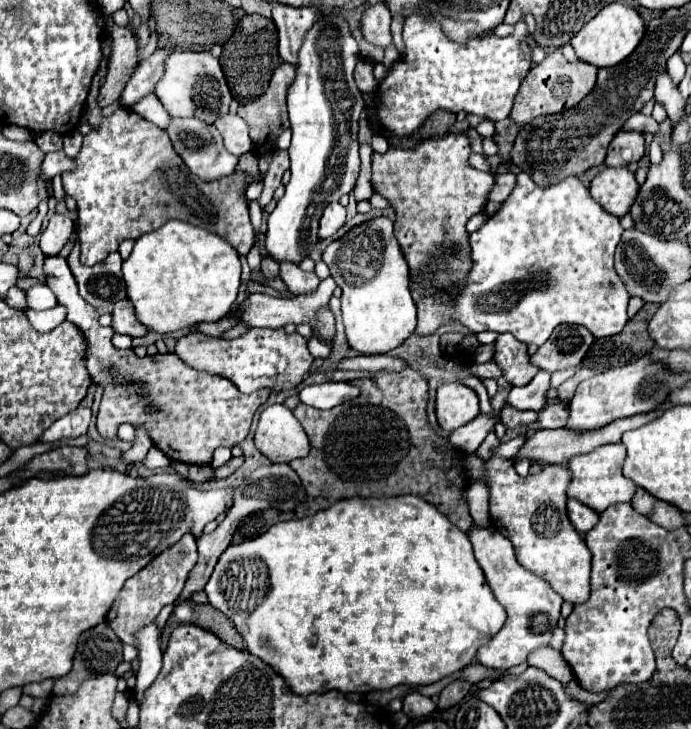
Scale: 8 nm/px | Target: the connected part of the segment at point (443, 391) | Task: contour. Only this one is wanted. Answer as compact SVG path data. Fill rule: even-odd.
M445 383L437 389L437 421L441 429L453 431L479 415L479 397L461 383Z

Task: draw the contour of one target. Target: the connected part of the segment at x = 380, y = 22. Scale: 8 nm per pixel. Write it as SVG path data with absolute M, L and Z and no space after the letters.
M375 3L369 5L361 17L361 33L365 41L371 45L377 45L381 49L387 49L391 45L391 13L387 5Z

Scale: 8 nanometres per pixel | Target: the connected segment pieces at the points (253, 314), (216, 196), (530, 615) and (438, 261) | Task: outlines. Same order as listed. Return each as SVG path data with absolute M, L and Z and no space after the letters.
M327 277L325 281L319 283L317 291L311 293L311 295L303 295L303 297L295 297L295 299L277 299L277 297L271 297L271 295L265 295L265 293L251 293L245 303L237 305L227 317L231 315L239 315L239 321L243 321L247 327L273 327L273 329L279 329L279 327L285 327L287 323L303 323L303 321L309 321L311 327L315 327L315 313L329 303L329 297L332 297L335 288L337 287L333 277Z
M117 109L111 117L103 119L99 129L87 133L75 163L75 171L63 173L63 187L65 193L77 201L77 233L81 241L83 265L91 267L101 263L109 253L117 251L121 241L137 239L149 231L155 231L167 223L167 219L183 219L191 225L217 233L229 245L233 245L239 255L247 255L253 247L255 231L249 219L249 201L243 191L253 183L255 177L245 171L235 171L229 177L221 177L217 181L197 181L183 159L175 153L167 133L131 109Z
M473 523L469 529L469 539L493 595L507 611L507 621L503 629L477 651L477 661L491 669L509 669L519 663L525 663L527 655L533 649L549 645L551 633L557 627L561 615L563 599L551 589L551 585L543 577L523 569L517 563L511 541L507 541L507 537L503 537L497 529L477 527Z
M447 133L443 137L429 137L423 143L403 149L403 147L389 147L385 153L373 153L371 169L373 169L373 189L389 199L391 207L397 213L395 221L395 237L405 253L405 259L411 269L411 277L415 281L429 283L435 291L451 291L453 283L463 283L467 271L471 269L471 255L467 249L465 223L479 211L485 209L487 193L493 187L493 175L477 171L469 165L469 137L459 133Z

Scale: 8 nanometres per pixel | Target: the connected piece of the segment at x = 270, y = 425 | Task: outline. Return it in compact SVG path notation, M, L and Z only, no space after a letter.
M267 407L255 431L255 447L271 463L291 463L293 459L307 457L309 439L287 407Z

